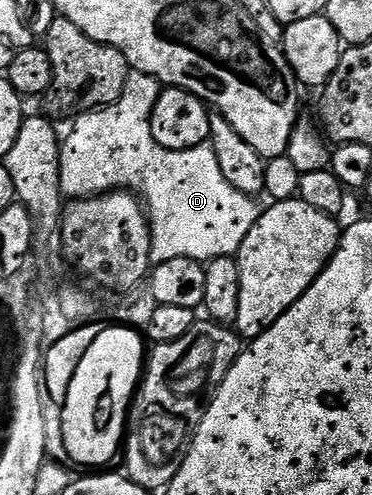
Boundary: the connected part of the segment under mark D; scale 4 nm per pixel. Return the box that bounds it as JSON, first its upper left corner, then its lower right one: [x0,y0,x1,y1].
[59,70,260,265]

